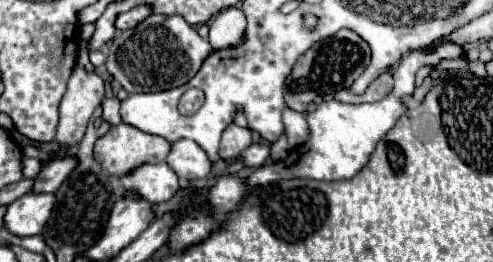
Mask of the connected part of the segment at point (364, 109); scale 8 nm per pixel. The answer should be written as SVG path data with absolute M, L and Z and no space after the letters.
M449 42L435 44L433 54L423 54L421 50L407 54L405 58L401 58L401 62L397 66L393 66L393 72L391 72L393 80L395 80L393 90L389 92L389 96L385 96L379 102L371 102L371 104L343 104L337 100L321 102L315 112L307 114L311 138L305 144L301 144L299 148L295 148L287 160L275 162L269 166L261 166L247 180L241 180L235 176L221 176L217 180L217 184L209 190L209 196L207 196L207 202L213 206L213 214L225 218L231 210L237 208L241 196L245 194L245 188L249 188L249 186L267 186L271 182L279 182L285 178L345 180L345 178L355 176L367 164L377 142L395 126L399 116L405 112L405 106L401 104L401 96L413 94L417 70L421 66L437 64L443 58L457 58L461 54L463 54L463 50L457 44L449 44Z

